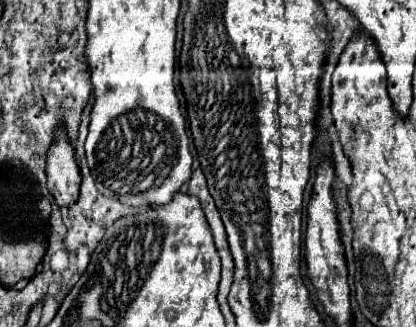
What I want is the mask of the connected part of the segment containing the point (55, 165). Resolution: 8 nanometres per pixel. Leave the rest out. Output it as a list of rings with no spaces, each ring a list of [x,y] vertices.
[[[63,130],[57,132],[57,142],[47,156],[47,184],[59,208],[69,208],[79,198],[81,174],[75,162],[75,150]]]

